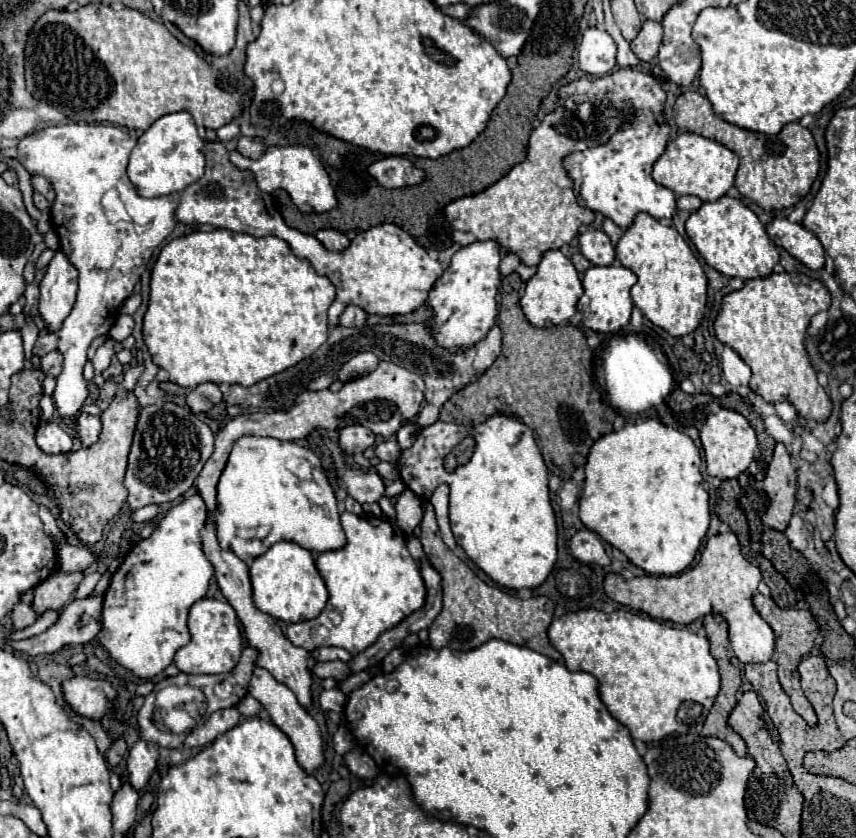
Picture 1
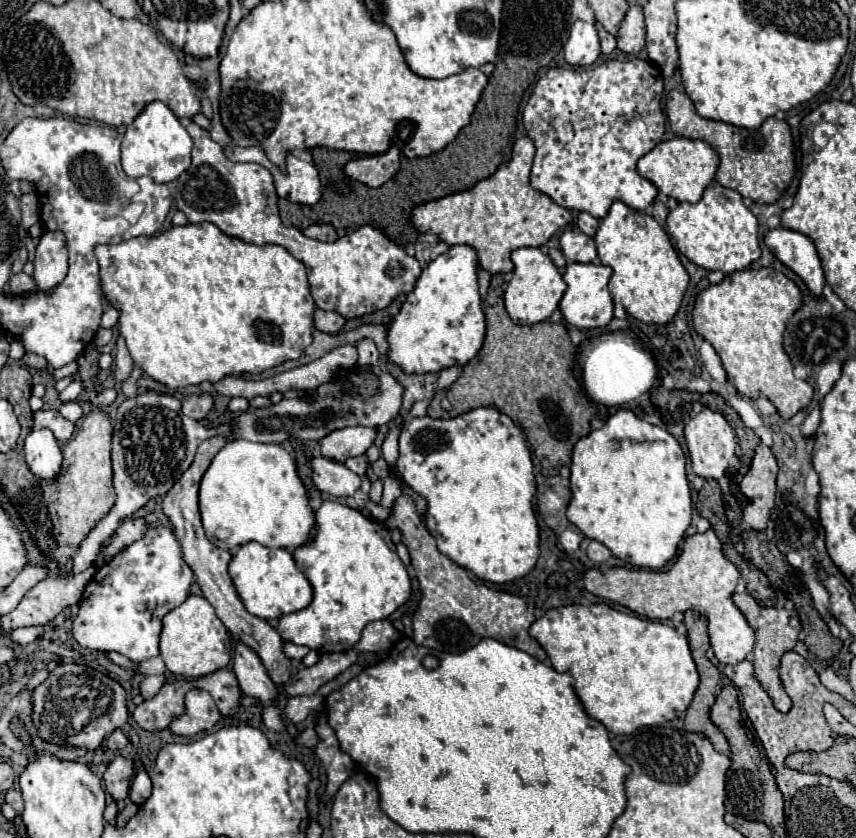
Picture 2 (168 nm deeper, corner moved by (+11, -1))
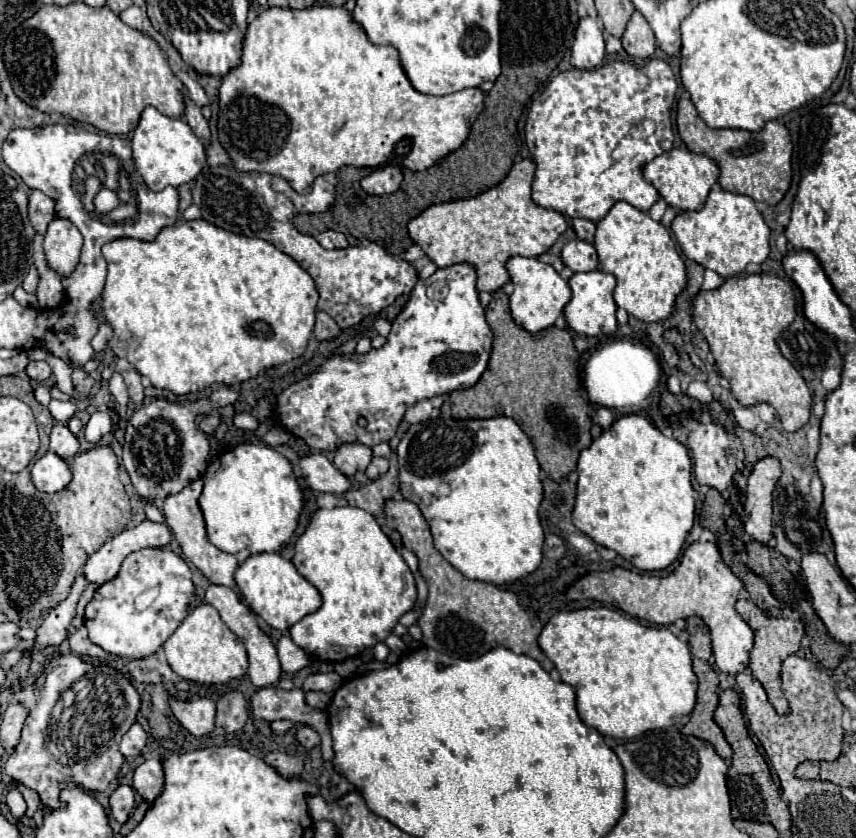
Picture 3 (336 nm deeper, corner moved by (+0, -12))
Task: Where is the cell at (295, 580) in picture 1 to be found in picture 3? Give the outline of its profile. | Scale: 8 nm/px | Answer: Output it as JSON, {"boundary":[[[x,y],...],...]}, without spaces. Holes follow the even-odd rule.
{"boundary":[[[252,554],[240,568],[236,570],[236,584],[244,602],[270,626],[276,630],[288,630],[304,616],[316,612],[322,606],[320,592],[298,574],[296,566],[282,558],[280,554]]]}

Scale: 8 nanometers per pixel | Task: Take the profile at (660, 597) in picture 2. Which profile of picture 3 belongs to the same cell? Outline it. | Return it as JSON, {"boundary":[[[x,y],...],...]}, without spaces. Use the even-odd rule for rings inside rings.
{"boundary":[[[694,542],[684,552],[680,566],[666,578],[656,578],[644,572],[632,572],[616,566],[610,572],[592,572],[580,578],[568,590],[568,596],[572,594],[572,598],[598,600],[650,624],[674,624],[680,618],[700,616],[710,628],[712,650],[718,670],[736,676],[748,668],[750,650],[754,646],[754,630],[742,620],[742,616],[734,608],[738,592],[742,588],[742,580],[734,576],[734,572],[724,564],[720,550],[714,542]]]}

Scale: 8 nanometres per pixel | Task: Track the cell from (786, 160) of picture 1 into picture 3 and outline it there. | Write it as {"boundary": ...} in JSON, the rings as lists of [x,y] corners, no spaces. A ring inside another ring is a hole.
{"boundary":[[[688,98],[678,102],[678,134],[688,146],[688,150],[696,154],[704,154],[712,158],[720,166],[718,184],[732,192],[750,196],[756,202],[766,202],[776,206],[790,188],[792,182],[792,138],[784,124],[768,122],[762,132],[746,132],[746,130],[714,130],[706,126],[706,122],[698,116],[698,110]]]}

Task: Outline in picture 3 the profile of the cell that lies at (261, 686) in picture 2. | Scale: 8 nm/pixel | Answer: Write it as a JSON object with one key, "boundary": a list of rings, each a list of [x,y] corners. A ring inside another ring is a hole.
{"boundary":[[[208,586],[206,590],[206,602],[212,604],[222,620],[230,626],[230,630],[234,630],[234,634],[244,642],[246,652],[248,652],[248,660],[250,660],[250,668],[248,668],[248,678],[256,688],[268,688],[274,686],[280,680],[280,662],[278,662],[278,654],[276,648],[270,640],[270,636],[260,628],[260,622],[256,620],[256,616],[238,600],[238,594],[226,586]]]}

